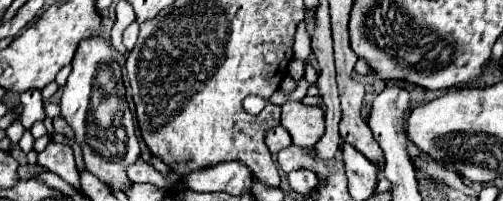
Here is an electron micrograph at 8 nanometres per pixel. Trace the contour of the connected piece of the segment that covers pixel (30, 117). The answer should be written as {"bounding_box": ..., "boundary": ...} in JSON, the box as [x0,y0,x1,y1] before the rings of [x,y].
{"bounding_box":[20,90,44,128],"boundary":[[[28,90],[26,94],[20,94],[20,102],[24,106],[20,122],[24,128],[30,128],[34,122],[44,120],[44,100],[40,90]]]}

